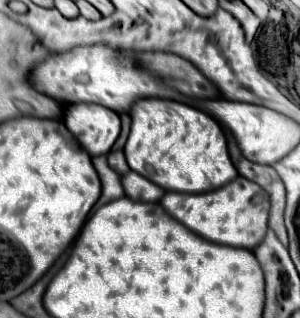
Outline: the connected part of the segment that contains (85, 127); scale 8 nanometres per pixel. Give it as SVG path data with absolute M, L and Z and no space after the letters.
M88 102L66 106L64 124L90 156L108 154L120 134L120 116Z

